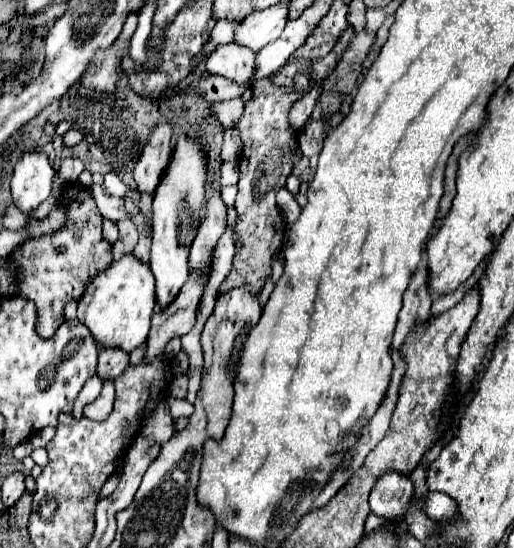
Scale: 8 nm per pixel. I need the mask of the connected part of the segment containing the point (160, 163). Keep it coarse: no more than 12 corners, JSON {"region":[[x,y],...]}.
{"region":[[154,128],[136,168],[140,194],[154,194],[172,158],[172,128]]}

